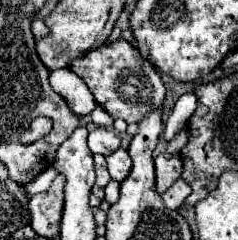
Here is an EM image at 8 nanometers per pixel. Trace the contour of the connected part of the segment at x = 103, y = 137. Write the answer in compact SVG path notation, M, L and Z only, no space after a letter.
M99 127L99 129L95 129L95 131L89 133L89 149L93 153L99 153L103 157L109 157L113 151L119 149L119 145L121 145L121 139L111 129Z

